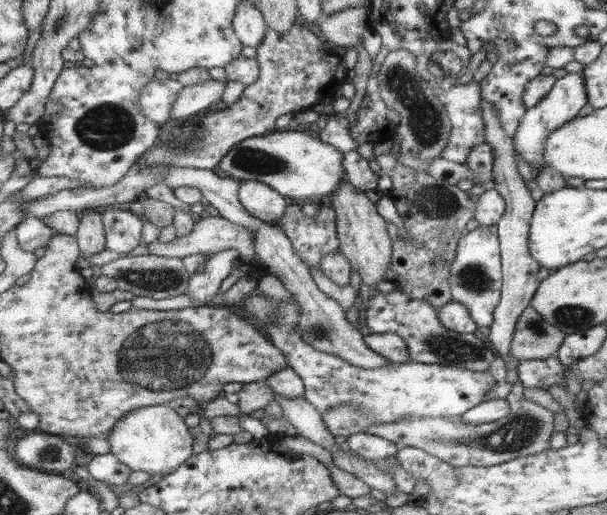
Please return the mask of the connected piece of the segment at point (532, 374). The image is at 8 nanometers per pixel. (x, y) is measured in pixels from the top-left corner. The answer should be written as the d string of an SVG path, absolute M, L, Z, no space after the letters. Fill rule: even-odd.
M555 357L521 360L516 364L518 382L523 388L542 388L558 384L564 378L563 364Z

